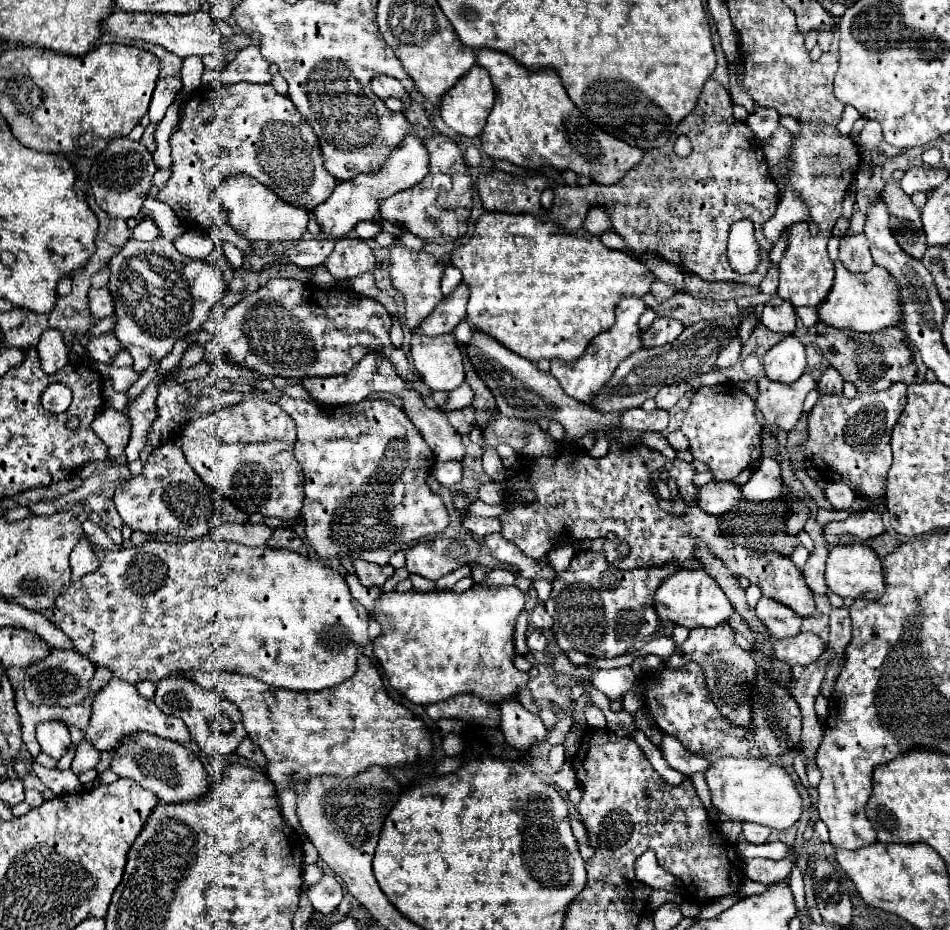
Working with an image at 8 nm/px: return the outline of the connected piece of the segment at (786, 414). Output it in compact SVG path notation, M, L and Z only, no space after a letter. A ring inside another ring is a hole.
M805 372L797 382L783 384L773 382L767 376L757 380L757 408L761 410L767 424L789 432L803 412L803 400L817 386L811 372Z

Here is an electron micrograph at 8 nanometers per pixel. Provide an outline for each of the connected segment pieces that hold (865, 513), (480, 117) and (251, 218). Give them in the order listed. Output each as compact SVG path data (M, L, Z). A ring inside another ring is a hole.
M859 510L841 522L823 526L823 534L829 546L843 542L865 542L867 538L883 534L883 520L875 510Z
M473 66L467 76L463 76L445 96L441 96L441 118L445 120L447 126L451 126L455 132L463 136L479 136L483 132L483 126L487 122L489 110L495 102L495 90L489 78L489 72L481 66Z
M229 176L219 186L221 202L227 212L229 224L239 236L245 236L249 242L265 240L265 242L281 242L281 240L297 240L305 234L309 212L305 208L295 208L273 194L267 186L261 186L251 176Z

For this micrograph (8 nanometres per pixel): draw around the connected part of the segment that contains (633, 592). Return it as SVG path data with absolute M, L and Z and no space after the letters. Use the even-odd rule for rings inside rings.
M589 550L589 552L577 554L571 560L569 568L553 578L553 592L551 592L549 600L545 602L545 610L553 618L553 634L557 638L557 646L563 652L577 650L577 652L593 654L599 658L613 658L613 656L625 654L637 642L651 636L659 628L661 620L653 608L653 594L655 594L657 586L663 582L663 578L675 570L677 570L677 566L667 564L661 568L635 568L629 572L621 572L619 568L611 566L605 560L603 552Z

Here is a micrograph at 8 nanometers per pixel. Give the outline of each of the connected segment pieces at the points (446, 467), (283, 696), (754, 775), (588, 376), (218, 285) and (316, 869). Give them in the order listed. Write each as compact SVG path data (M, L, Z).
M457 460L437 462L435 464L435 478L441 486L455 486L463 478L463 466Z
M367 656L357 660L357 672L339 684L337 688L321 690L321 692L293 692L285 688L265 686L253 676L239 674L181 674L189 680L207 680L207 690L213 690L223 700L237 704L243 716L243 724L247 728L249 738L263 750L267 758L267 776L277 788L291 788L293 784L311 780L313 776L355 776L357 772L369 766L401 766L407 762L415 762L419 758L427 758L431 754L431 736L425 724L403 704L393 702L377 674L377 668Z
M723 756L705 770L705 782L711 792L711 804L717 812L729 820L753 822L773 830L791 828L803 814L801 796L789 776L789 772L771 760L757 758L733 758Z
M629 296L623 298L617 308L615 308L615 316L617 322L613 324L613 328L609 328L603 334L597 334L597 338L593 338L585 350L585 354L581 358L577 358L575 362L565 362L559 358L551 360L551 374L555 376L555 380L561 384L561 388L565 390L567 396L579 400L579 402L589 402L613 376L615 368L633 352L643 348L643 338L641 338L641 328L639 328L639 316L649 310L647 304L637 298L637 296Z
M161 224L159 230L161 236L155 242L127 240L123 250L109 264L109 290L115 300L117 316L113 332L133 356L133 370L139 374L145 372L153 360L165 358L179 338L199 330L227 289L221 270L205 260L193 260L177 252L171 242L175 234L169 234L171 228L167 228L167 224Z
M305 864L303 866L303 880L305 884L315 884L323 876L323 870L319 864Z

